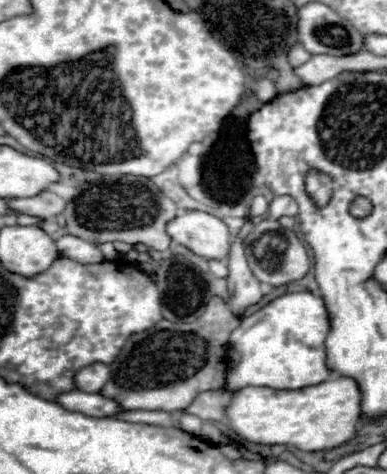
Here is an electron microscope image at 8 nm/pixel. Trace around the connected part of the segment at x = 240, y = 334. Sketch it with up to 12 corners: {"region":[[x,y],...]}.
{"region":[[283,294],[243,316],[225,388],[299,390],[331,376],[327,310]]}

